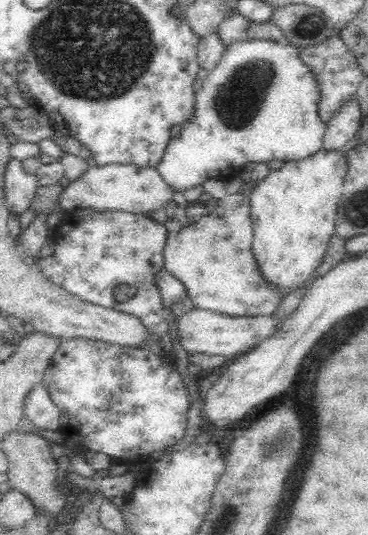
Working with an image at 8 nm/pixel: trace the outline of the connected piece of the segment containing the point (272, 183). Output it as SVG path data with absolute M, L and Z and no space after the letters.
M320 148L316 153L298 161L285 161L278 169L271 169L264 179L253 185L250 213L253 223L251 249L262 274L287 289L289 294L310 280L312 271L320 265L324 253L335 234L335 225L344 181L348 173L348 156L340 148Z

